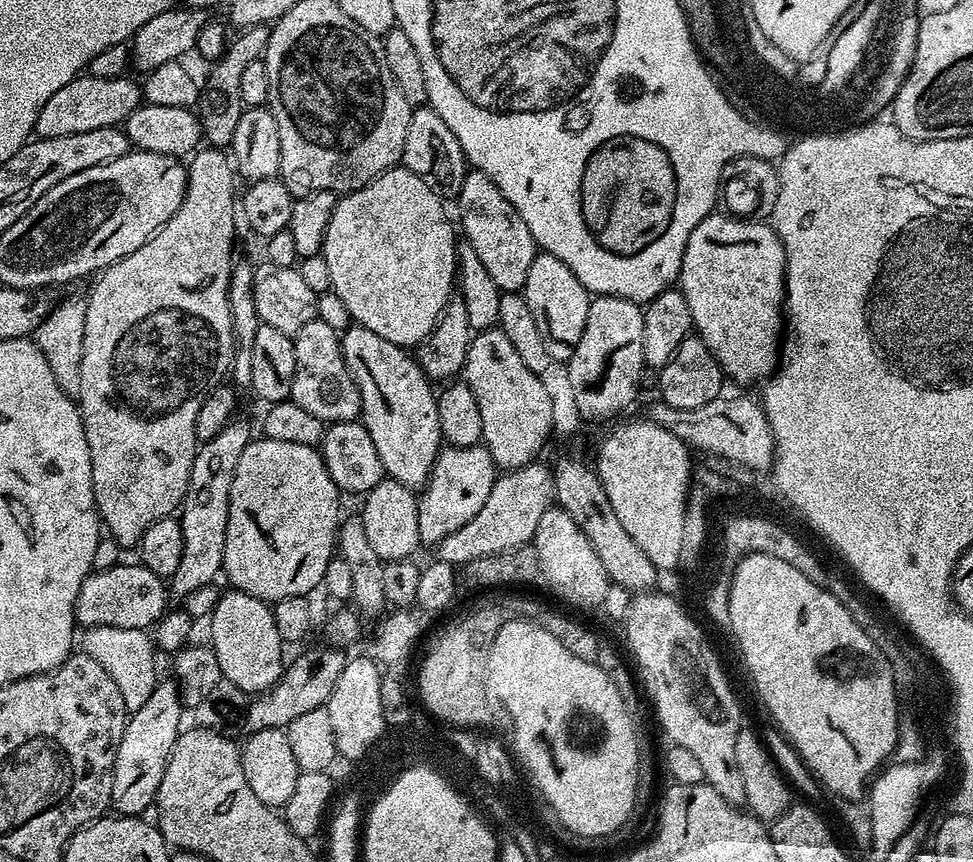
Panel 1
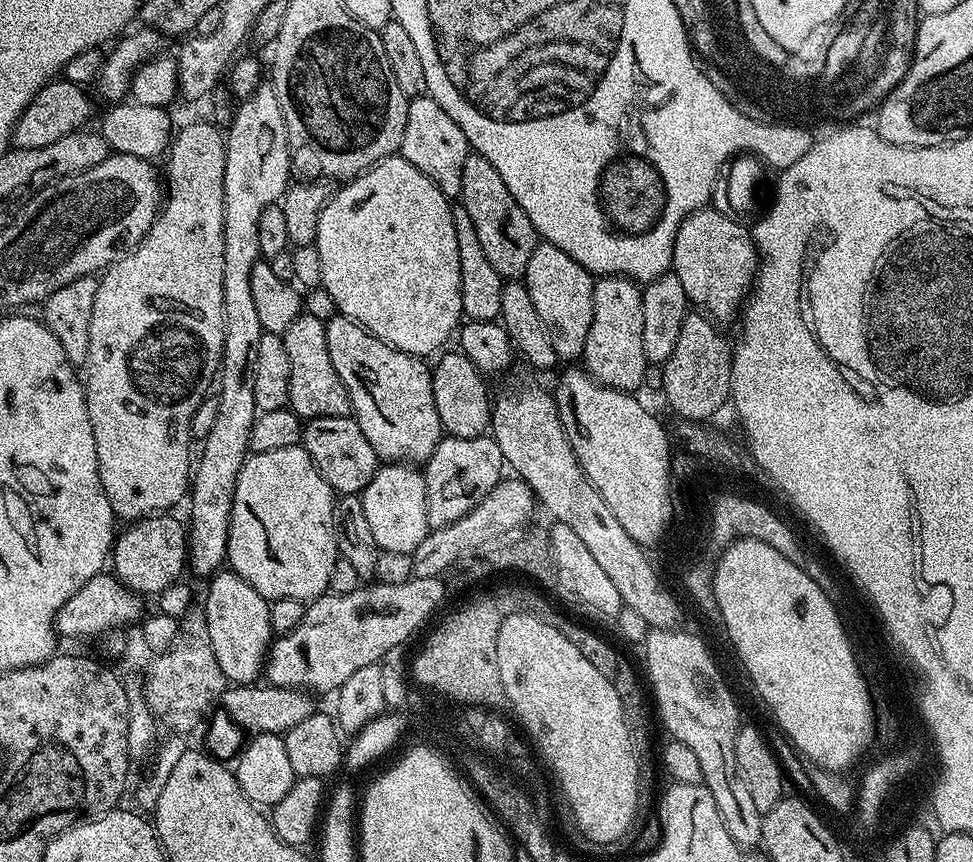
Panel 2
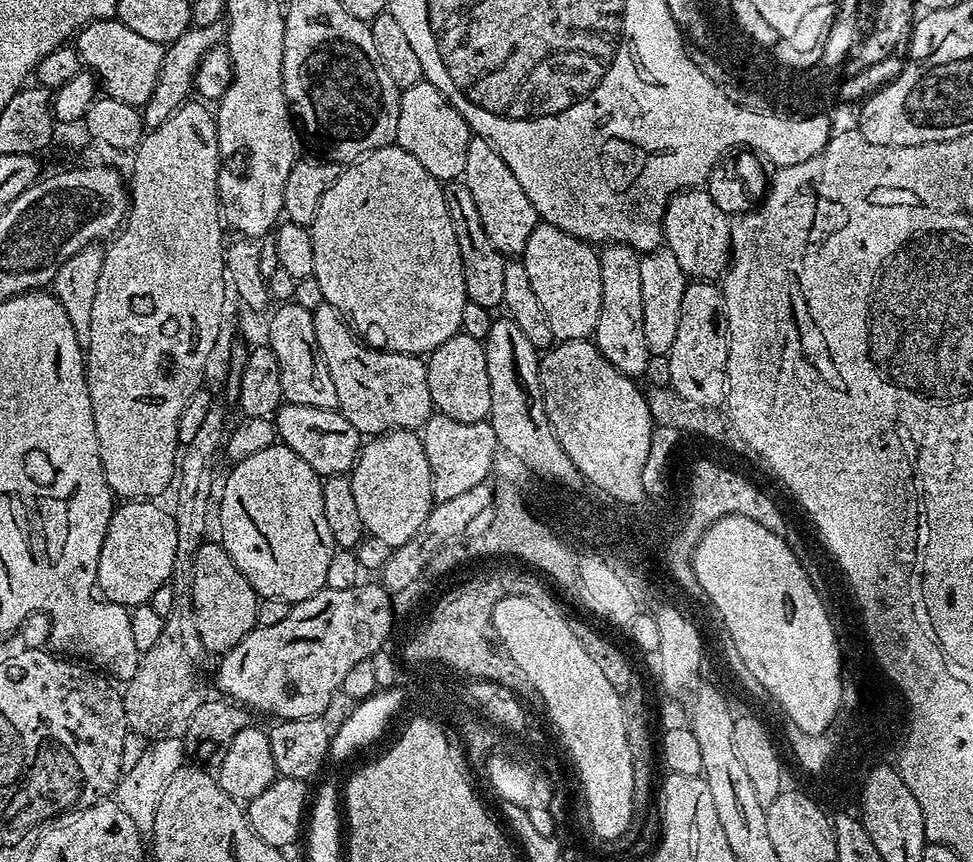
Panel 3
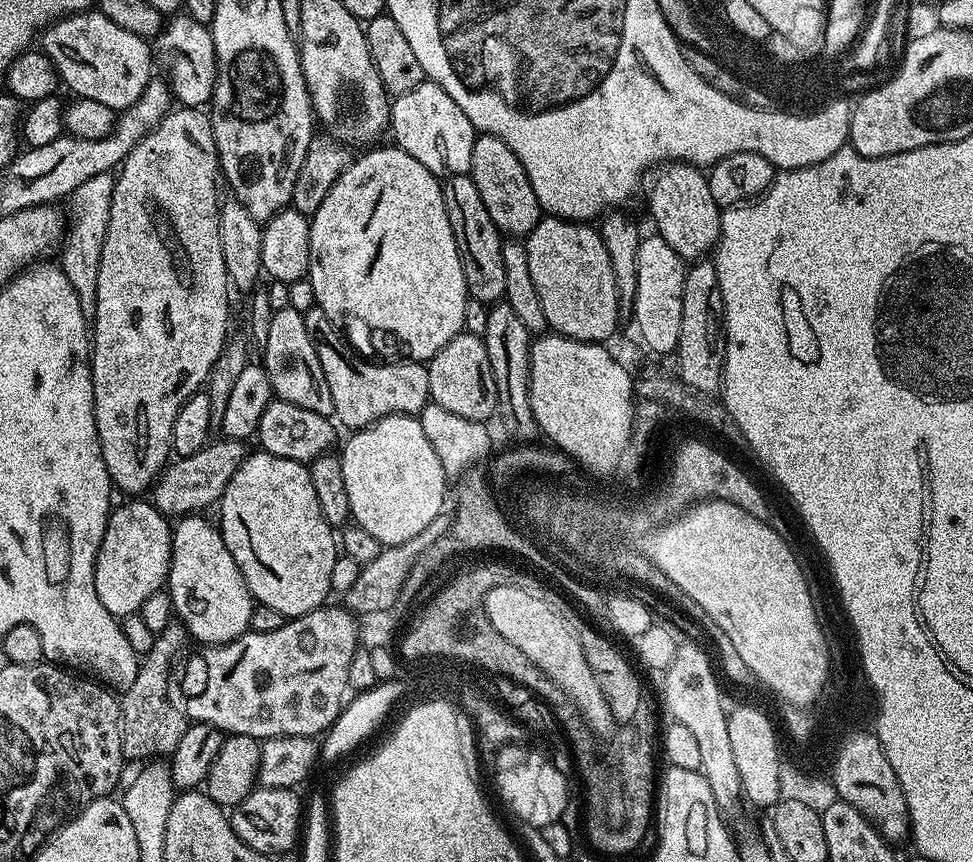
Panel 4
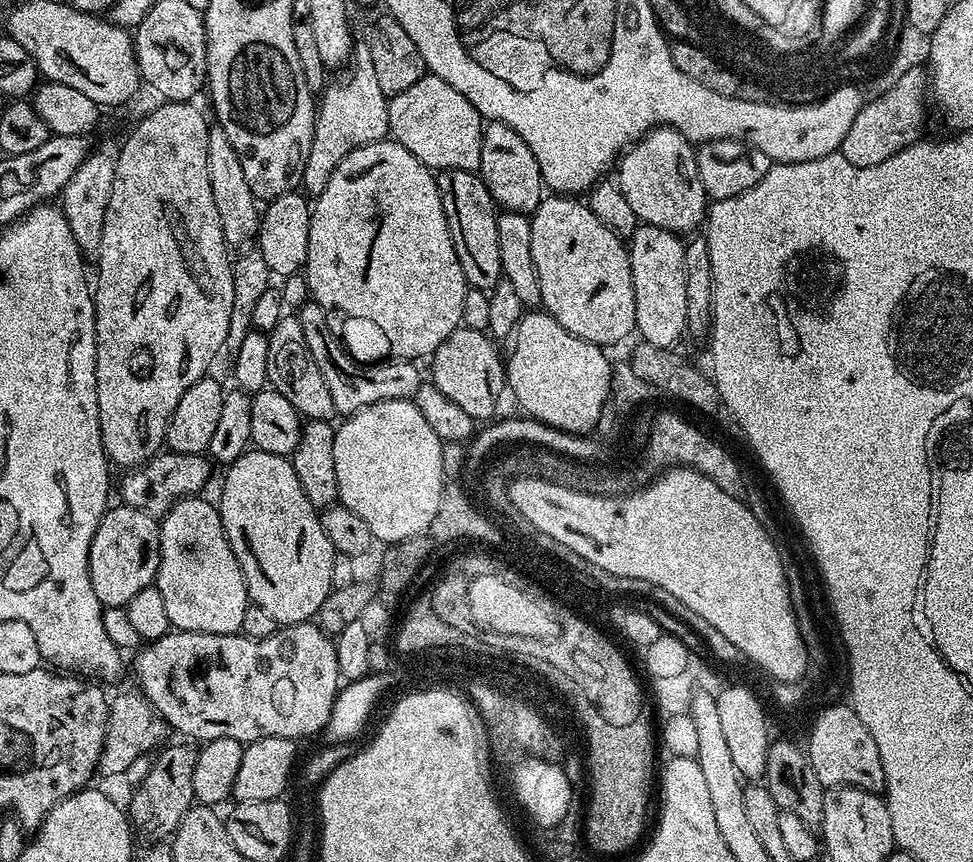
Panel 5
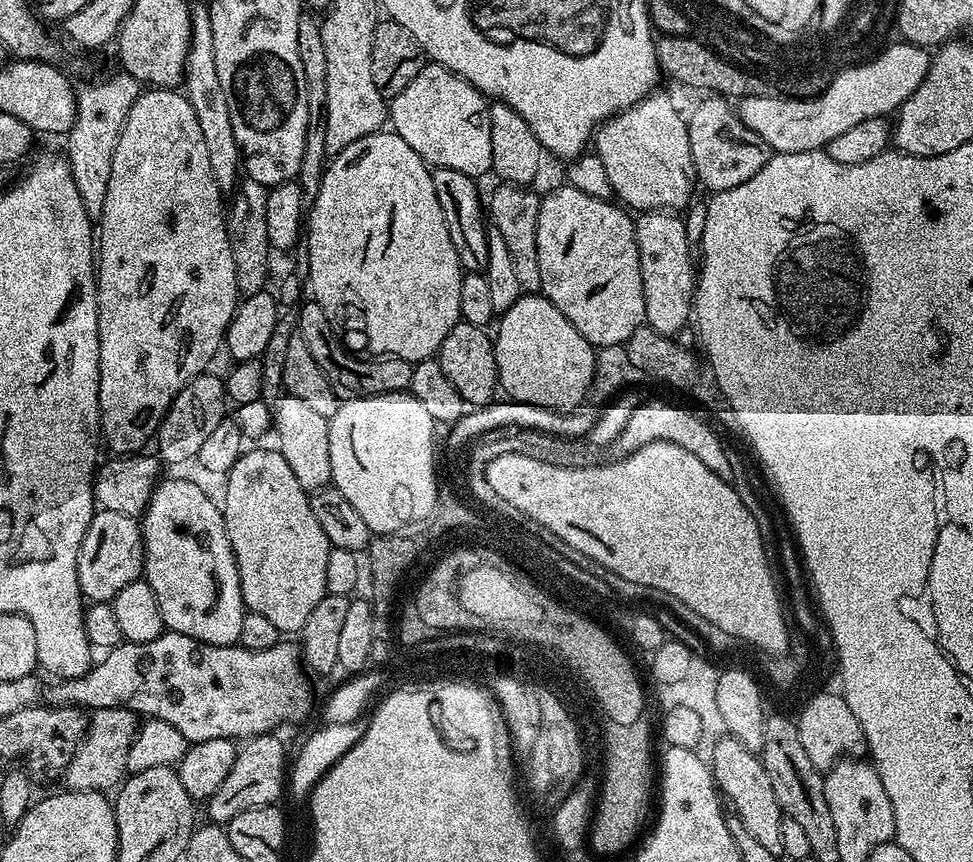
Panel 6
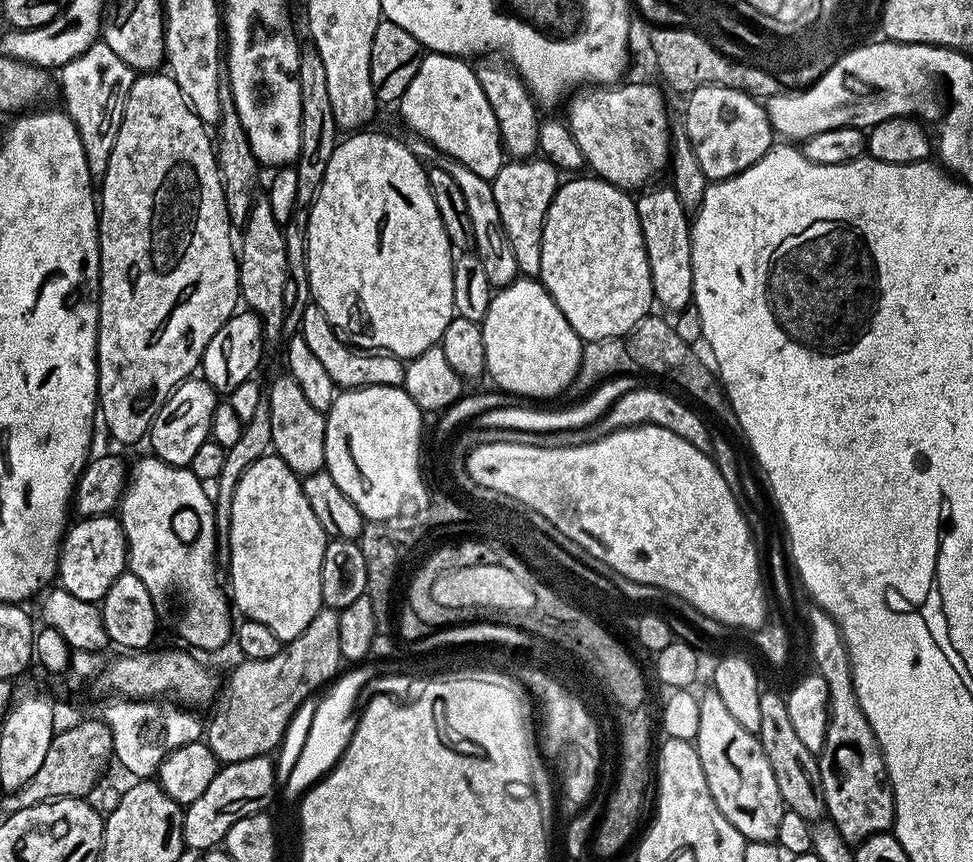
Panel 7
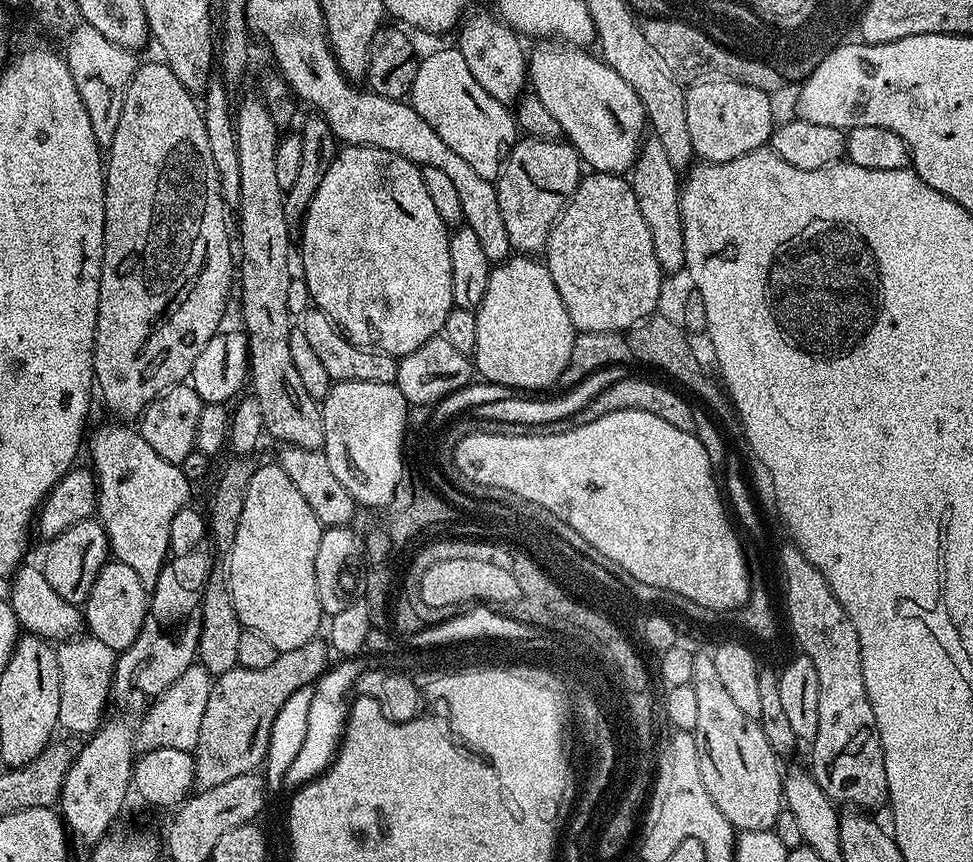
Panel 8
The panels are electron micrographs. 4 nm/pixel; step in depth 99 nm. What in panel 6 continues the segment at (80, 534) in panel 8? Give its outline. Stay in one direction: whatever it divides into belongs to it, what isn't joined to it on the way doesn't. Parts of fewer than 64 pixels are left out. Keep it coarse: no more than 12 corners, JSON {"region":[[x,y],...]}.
{"region":[[100,510],[78,554],[80,593],[110,602],[144,571],[134,516]]}

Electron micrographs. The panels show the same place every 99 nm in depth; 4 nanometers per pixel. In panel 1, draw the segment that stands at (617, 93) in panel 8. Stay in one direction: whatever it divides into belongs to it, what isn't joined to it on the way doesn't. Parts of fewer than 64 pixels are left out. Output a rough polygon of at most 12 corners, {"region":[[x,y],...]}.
{"region":[[713,214],[678,290],[721,372],[777,371],[786,316],[780,236]]}

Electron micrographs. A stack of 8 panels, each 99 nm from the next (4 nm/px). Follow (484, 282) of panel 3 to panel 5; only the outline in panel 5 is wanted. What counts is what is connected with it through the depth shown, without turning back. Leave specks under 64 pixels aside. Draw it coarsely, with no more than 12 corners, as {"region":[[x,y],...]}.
{"region":[[476,172],[435,173],[464,283],[502,279],[498,207]]}

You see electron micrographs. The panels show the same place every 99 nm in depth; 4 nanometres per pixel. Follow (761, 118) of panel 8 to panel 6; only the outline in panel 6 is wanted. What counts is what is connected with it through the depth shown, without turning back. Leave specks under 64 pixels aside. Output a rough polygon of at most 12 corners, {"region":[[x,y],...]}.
{"region":[[715,94],[687,117],[697,181],[740,188],[770,149]]}

